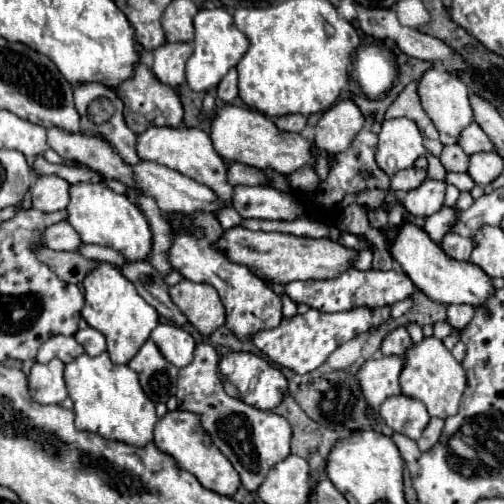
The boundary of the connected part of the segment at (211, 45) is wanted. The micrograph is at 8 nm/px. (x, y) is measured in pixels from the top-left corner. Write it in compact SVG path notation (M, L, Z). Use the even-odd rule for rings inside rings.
M224 8L198 10L198 14L194 16L194 28L196 28L196 36L192 40L194 52L186 62L186 82L194 92L208 92L218 86L218 82L230 68L238 64L238 60L248 50L250 42L248 36L236 28L232 16Z

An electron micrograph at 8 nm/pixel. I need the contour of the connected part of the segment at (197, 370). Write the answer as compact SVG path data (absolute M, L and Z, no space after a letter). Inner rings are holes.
M198 344L192 362L180 368L176 398L180 410L190 410L202 416L202 426L210 432L222 454L232 462L240 474L242 486L250 492L256 492L266 480L266 474L290 454L292 430L286 418L248 406L238 398L230 398L218 378L218 354L210 344Z

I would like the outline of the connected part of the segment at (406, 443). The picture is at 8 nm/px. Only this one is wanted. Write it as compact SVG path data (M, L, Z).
M394 434L392 440L394 440L394 444L398 446L398 450L400 450L400 454L402 454L402 458L404 458L406 462L414 462L414 460L420 458L422 452L418 450L418 446L416 446L414 440L406 438L404 434Z

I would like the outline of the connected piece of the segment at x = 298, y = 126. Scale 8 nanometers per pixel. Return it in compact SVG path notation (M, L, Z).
M288 114L280 116L276 120L276 126L284 132L302 132L306 128L306 116L304 114Z

